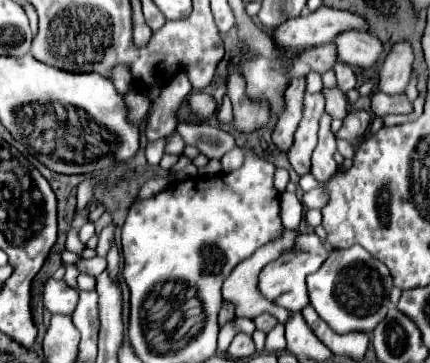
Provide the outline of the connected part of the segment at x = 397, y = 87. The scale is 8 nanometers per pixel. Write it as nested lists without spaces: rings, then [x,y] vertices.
[[[400,40],[396,42],[382,68],[380,68],[380,90],[386,92],[386,94],[400,94],[404,92],[408,80],[410,80],[410,74],[412,74],[412,62],[414,62],[414,50],[412,50],[412,44],[408,40]]]

